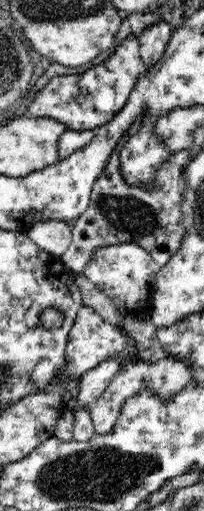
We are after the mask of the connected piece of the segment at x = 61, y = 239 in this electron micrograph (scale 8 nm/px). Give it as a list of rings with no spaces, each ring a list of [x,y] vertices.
[[[48,220],[36,222],[25,232],[43,250],[61,256],[71,244],[71,231],[65,221]]]

